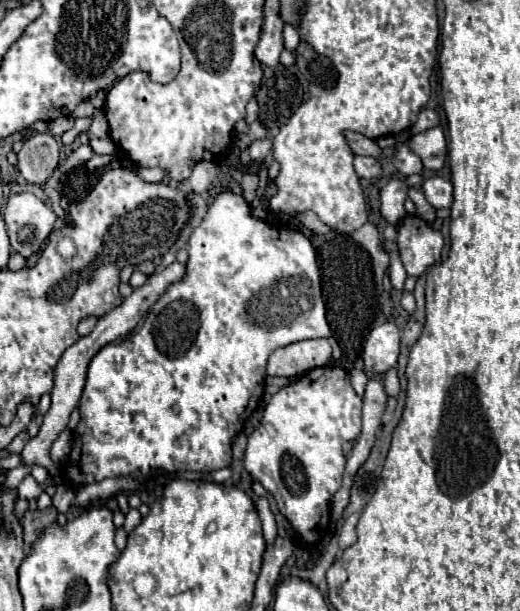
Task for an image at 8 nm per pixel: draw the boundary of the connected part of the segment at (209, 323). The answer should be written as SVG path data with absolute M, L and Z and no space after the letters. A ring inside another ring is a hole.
M225 190L225 192L217 194L213 198L211 206L209 206L209 212L207 212L205 220L191 234L189 262L187 262L185 276L179 282L173 282L173 284L167 286L167 290L151 306L151 310L145 316L141 328L137 328L135 332L131 332L123 340L107 344L91 360L89 370L87 370L87 384L85 384L81 404L79 404L81 422L73 430L73 442L75 444L73 444L73 450L69 454L69 456L81 456L77 472L67 470L69 474L75 474L75 478L69 478L71 486L77 488L77 486L87 486L87 484L93 484L93 482L101 482L105 478L123 478L123 476L145 482L145 476L149 478L153 474L153 470L159 470L159 468L163 468L167 472L185 472L185 470L213 472L213 470L229 466L233 462L231 444L233 444L233 438L237 436L237 420L239 420L239 430L241 430L243 422L249 416L249 412L247 412L249 400L263 396L265 368L267 368L269 354L275 348L281 348L281 346L287 346L287 344L293 344L293 342L299 342L299 340L305 340L305 338L329 338L329 336L331 336L331 332L329 332L329 324L327 324L327 318L325 318L325 302L323 302L323 296L321 296L319 266L317 266L315 248L311 246L311 242L297 230L279 230L279 228L273 228L273 226L261 222L259 218L255 218L243 196L239 196L231 190ZM253 298L259 298L259 322L255 320L255 312L251 308Z

